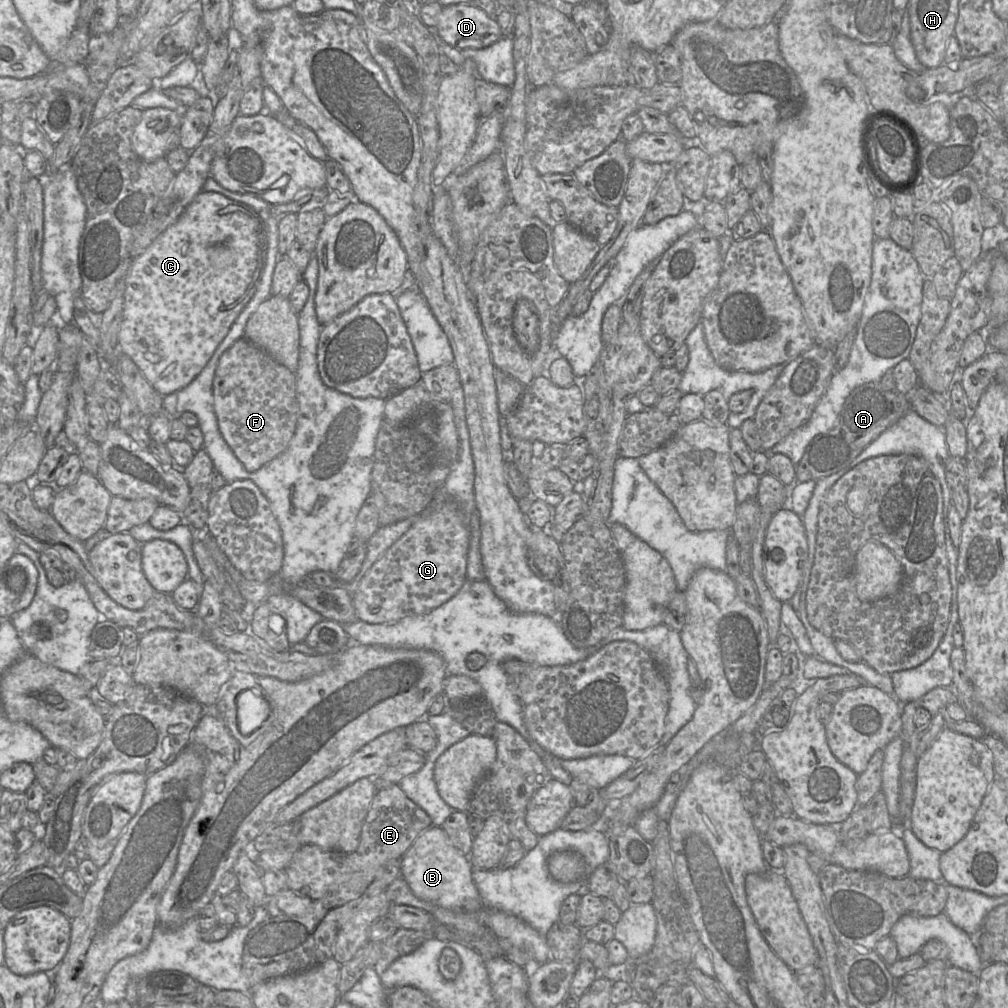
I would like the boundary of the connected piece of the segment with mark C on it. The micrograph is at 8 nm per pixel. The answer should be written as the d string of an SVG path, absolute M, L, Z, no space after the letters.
M201 191L178 220L133 260L126 275L118 351L133 360L161 396L183 389L202 371L254 295L266 253L266 223L259 212L221 193Z

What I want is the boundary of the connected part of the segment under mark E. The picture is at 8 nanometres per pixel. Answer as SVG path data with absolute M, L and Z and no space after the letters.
M399 784L379 788L364 820L360 844L353 852L327 851L307 844L294 854L285 868L288 888L317 900L339 885L369 885L371 881L386 883L377 868L391 859L402 858L415 839L432 825L429 815L402 790Z

